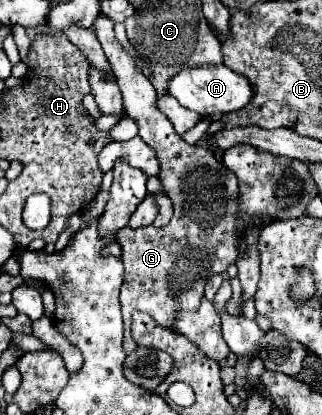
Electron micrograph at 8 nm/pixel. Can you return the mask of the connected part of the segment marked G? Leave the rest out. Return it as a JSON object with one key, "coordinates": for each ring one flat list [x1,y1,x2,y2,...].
{"coordinates":[[97,16,93,32,103,46,103,52,107,52,107,60,121,88,127,114,137,120,139,136,157,150,161,162,159,180,167,188,167,196,173,200,175,208,171,222,163,228,123,228,117,234,115,240,123,248,125,262,121,308,137,308,151,314,153,320,157,320,161,326,173,328,175,312,197,310,207,278,221,274,237,260,237,180,221,162,215,160,211,150,191,146,175,134,169,118,155,106,157,94,149,78,117,42,113,22,107,20,107,16]]}

